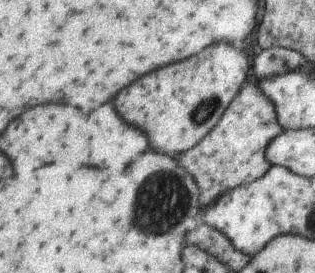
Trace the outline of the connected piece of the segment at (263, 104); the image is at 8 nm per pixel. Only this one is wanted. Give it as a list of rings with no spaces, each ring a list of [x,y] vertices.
[[[249,83],[196,146],[173,157],[195,179],[196,187],[200,187],[201,213],[208,202],[216,201],[226,191],[251,183],[266,173],[269,165],[264,159],[264,149],[268,141],[280,133],[283,129],[276,119],[274,105],[256,85]]]

